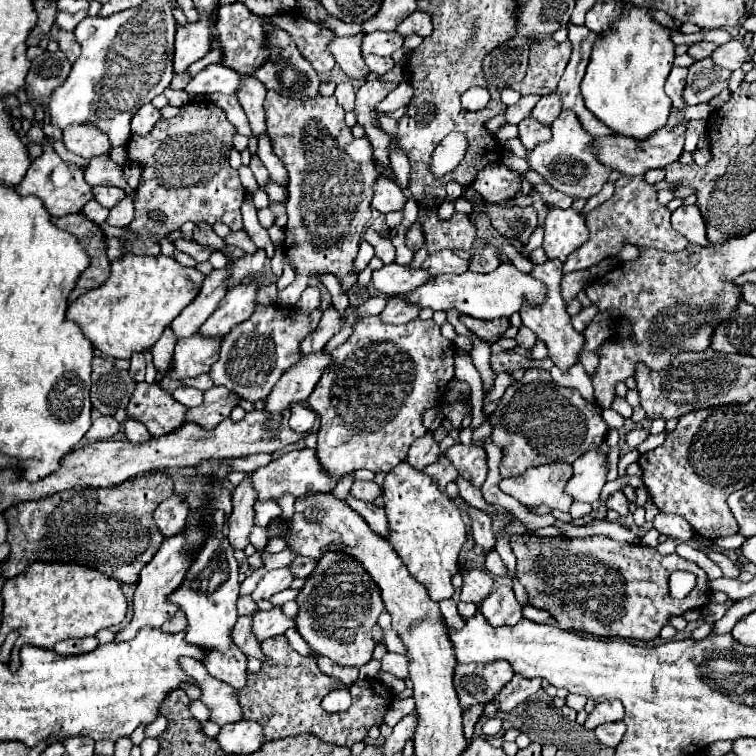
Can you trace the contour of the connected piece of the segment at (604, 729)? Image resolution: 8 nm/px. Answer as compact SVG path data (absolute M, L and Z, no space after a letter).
M621 721L617 723L605 723L605 725L599 725L595 731L595 737L607 745L607 747L617 747L617 743L623 739L623 733L625 733L625 725Z

